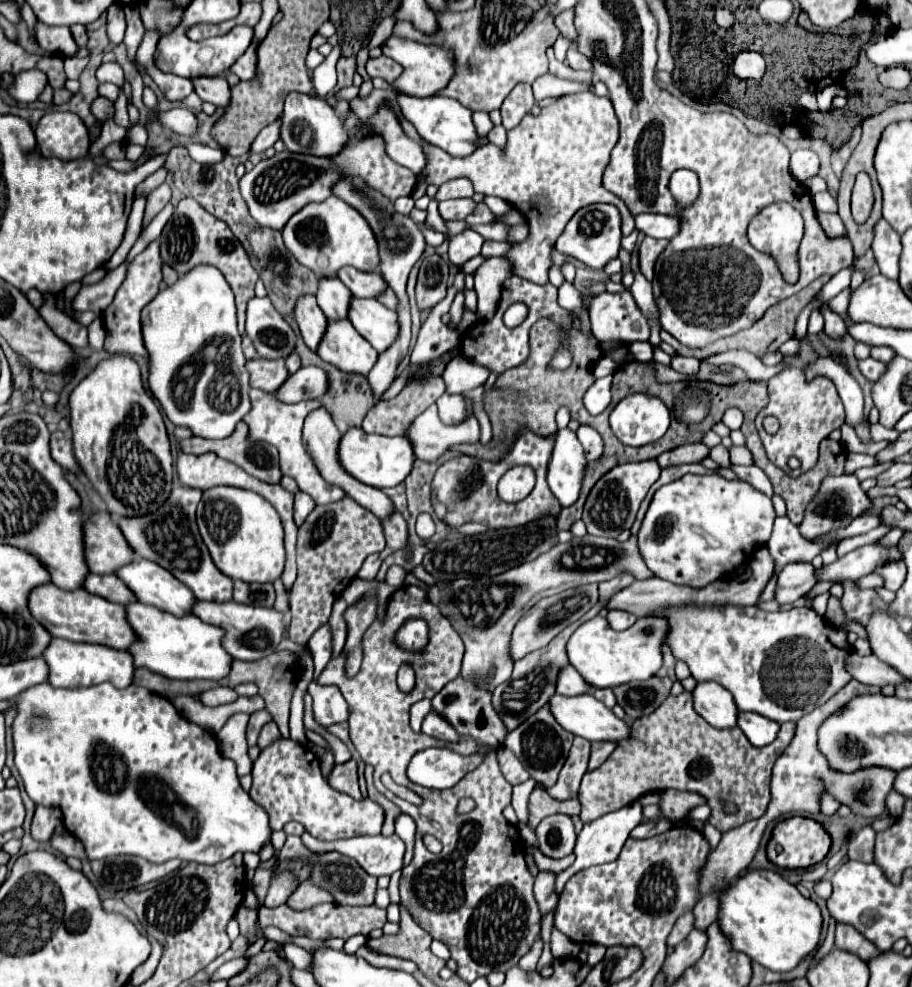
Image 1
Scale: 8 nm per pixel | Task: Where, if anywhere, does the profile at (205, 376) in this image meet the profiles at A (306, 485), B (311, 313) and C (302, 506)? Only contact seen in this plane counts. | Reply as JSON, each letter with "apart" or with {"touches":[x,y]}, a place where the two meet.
{"A":{"touches":[249,403]},"B":"apart","C":"apart"}

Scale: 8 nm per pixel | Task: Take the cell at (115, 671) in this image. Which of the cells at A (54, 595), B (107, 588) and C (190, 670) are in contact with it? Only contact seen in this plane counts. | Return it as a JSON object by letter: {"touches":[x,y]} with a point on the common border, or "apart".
{"A":{"touches":[91,643]},"B":"apart","C":{"touches":[132,658]}}

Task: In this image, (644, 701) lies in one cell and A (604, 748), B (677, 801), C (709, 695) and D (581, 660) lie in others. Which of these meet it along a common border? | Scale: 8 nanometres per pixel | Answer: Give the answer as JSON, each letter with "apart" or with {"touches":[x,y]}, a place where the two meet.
{"A":"apart","B":"apart","C":"apart","D":{"touches":[633,680]}}

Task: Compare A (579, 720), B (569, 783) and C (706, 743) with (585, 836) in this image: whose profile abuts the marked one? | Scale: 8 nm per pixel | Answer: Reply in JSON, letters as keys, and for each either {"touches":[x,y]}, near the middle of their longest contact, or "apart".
{"A":"apart","B":"apart","C":{"touches":[610,812]}}

